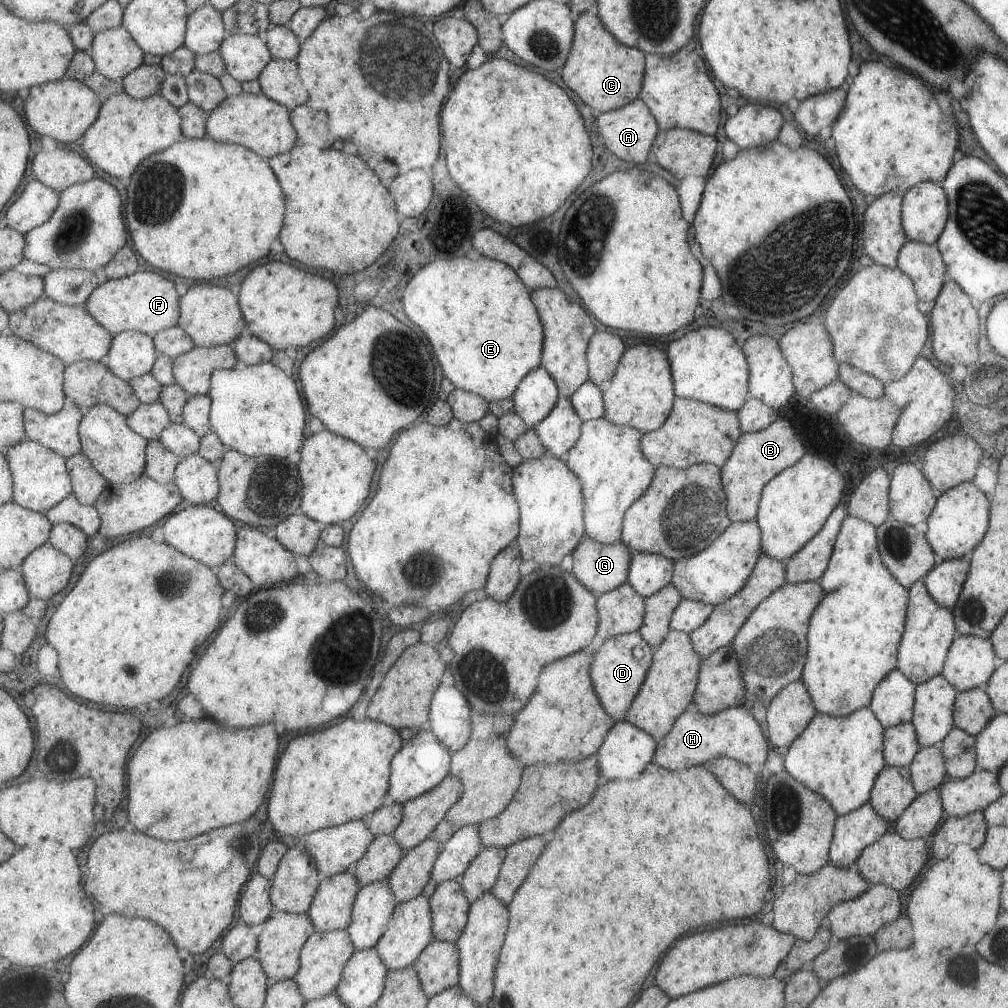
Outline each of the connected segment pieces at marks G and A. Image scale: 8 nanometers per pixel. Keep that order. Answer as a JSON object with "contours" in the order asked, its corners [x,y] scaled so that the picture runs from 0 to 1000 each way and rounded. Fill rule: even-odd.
{"contours":[[[[582,532],[568,549],[568,569],[587,588],[601,588],[621,577],[625,563],[624,543],[616,534],[605,541]]],[[[632,97],[624,104],[617,105],[616,108],[605,109],[595,112],[589,119],[592,124],[592,131],[596,135],[598,145],[618,161],[628,161],[628,163],[638,163],[645,157],[645,147],[654,129],[651,119],[646,115],[646,110],[641,102]]]]}

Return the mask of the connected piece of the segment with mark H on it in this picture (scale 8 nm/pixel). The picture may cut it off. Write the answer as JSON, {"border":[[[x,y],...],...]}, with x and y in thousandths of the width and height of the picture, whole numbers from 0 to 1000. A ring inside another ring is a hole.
{"border":[[[739,699],[702,709],[685,701],[672,710],[666,724],[651,735],[648,756],[658,762],[684,762],[709,751],[721,751],[743,760],[758,758],[764,742],[753,718]]]}

